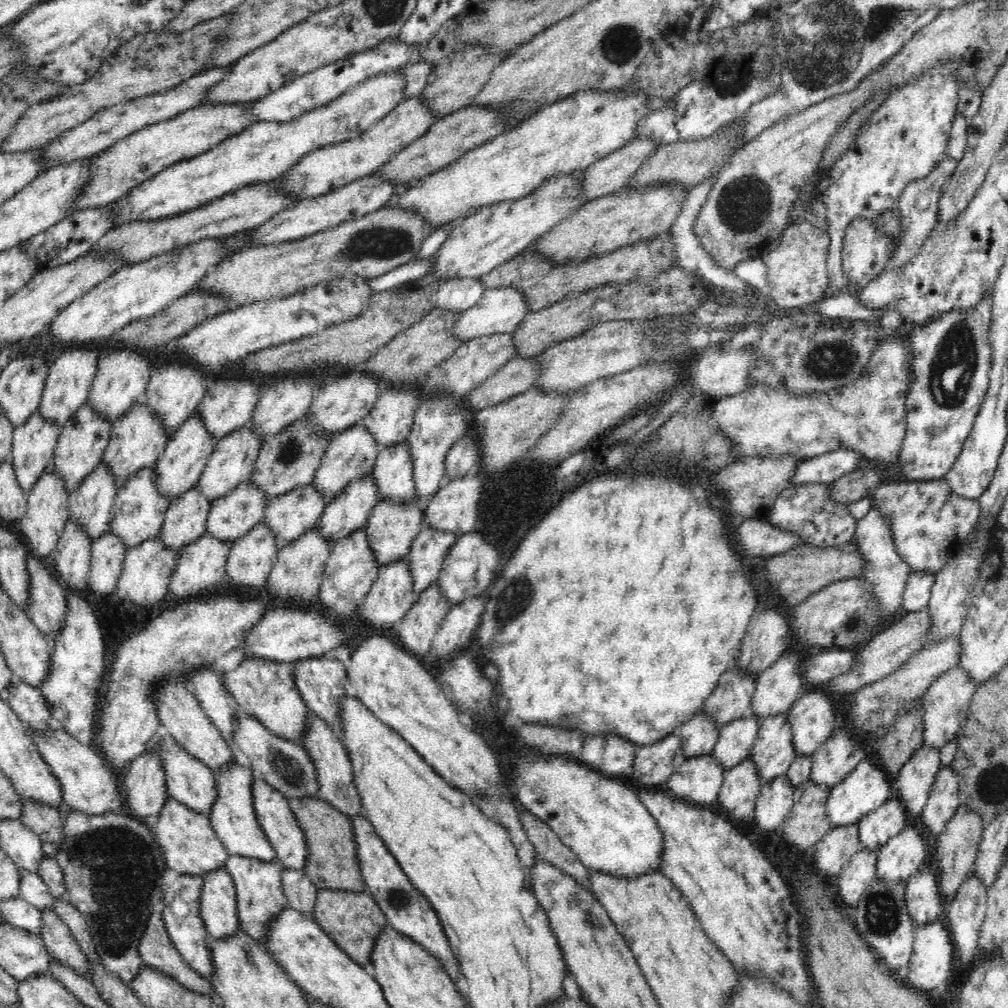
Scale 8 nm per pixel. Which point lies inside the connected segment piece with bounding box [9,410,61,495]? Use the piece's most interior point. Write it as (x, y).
(34, 442)

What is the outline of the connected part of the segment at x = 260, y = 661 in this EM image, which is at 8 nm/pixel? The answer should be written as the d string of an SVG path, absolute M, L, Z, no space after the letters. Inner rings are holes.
M257 656L244 657L234 670L220 672L220 680L236 700L239 709L259 720L270 732L293 742L304 736L304 730L306 730L306 724L308 724L308 714L311 710L304 703L304 699L302 699L302 695L296 687L293 663L276 662ZM262 666L267 666L270 669L271 685L262 684L260 679L260 668Z

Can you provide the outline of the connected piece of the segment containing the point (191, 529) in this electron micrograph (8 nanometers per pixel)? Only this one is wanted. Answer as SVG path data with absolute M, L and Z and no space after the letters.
M194 486L180 496L176 496L166 511L159 537L174 552L198 540L207 532L207 516L211 502Z

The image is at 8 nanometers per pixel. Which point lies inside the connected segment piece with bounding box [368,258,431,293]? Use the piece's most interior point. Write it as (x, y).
(418, 267)

